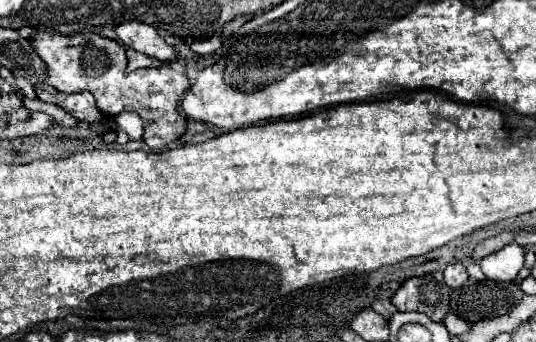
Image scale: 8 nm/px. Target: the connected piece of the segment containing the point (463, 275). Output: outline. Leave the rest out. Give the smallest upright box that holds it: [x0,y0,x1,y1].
[444,263,468,289]

